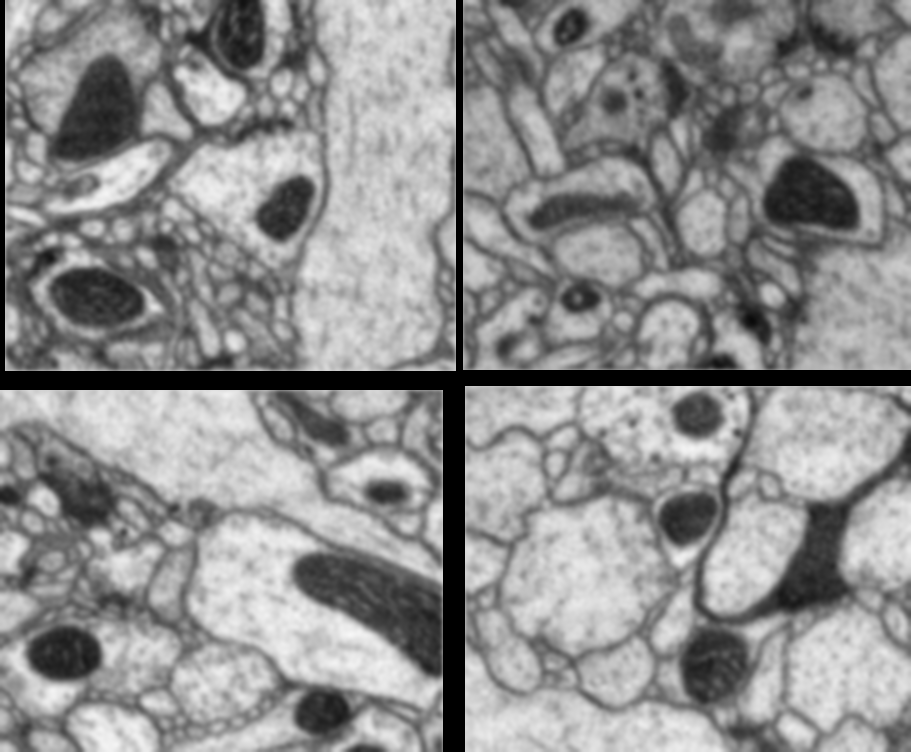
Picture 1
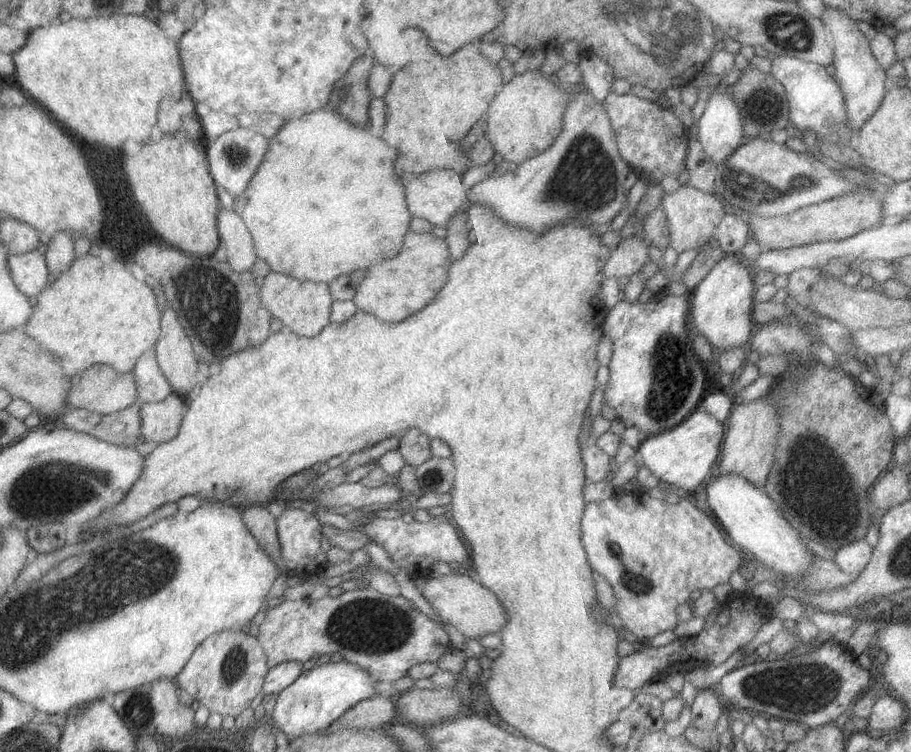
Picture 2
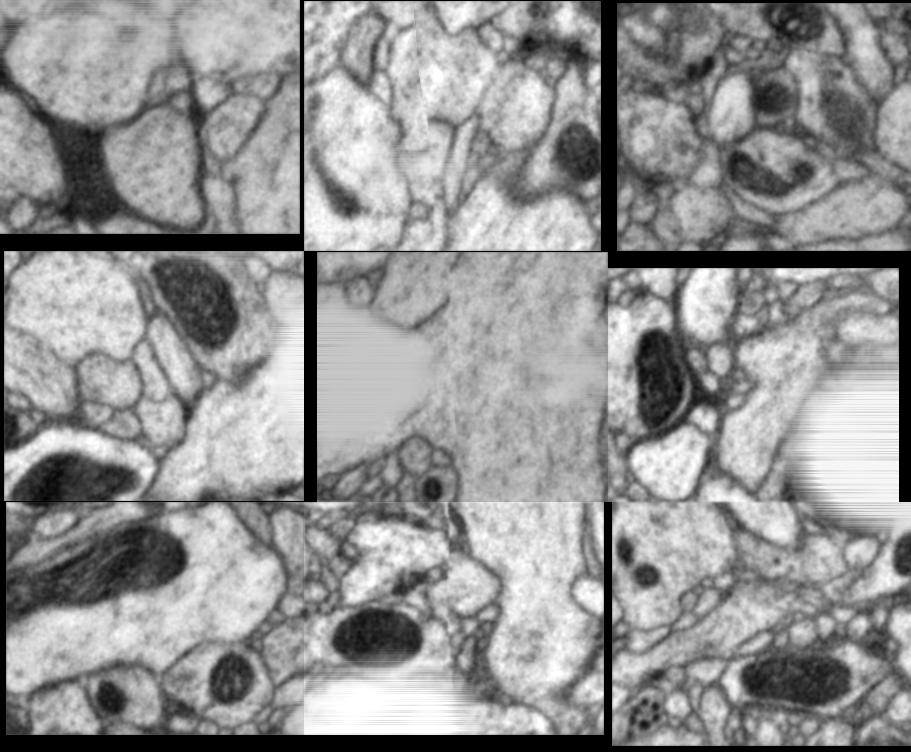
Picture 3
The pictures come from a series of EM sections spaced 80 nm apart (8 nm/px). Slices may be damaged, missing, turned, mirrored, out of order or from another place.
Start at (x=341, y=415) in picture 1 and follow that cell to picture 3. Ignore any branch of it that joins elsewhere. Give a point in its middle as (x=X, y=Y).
(x=103, y=379)

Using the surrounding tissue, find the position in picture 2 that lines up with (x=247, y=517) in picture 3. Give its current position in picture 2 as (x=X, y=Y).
(x=247, y=516)

